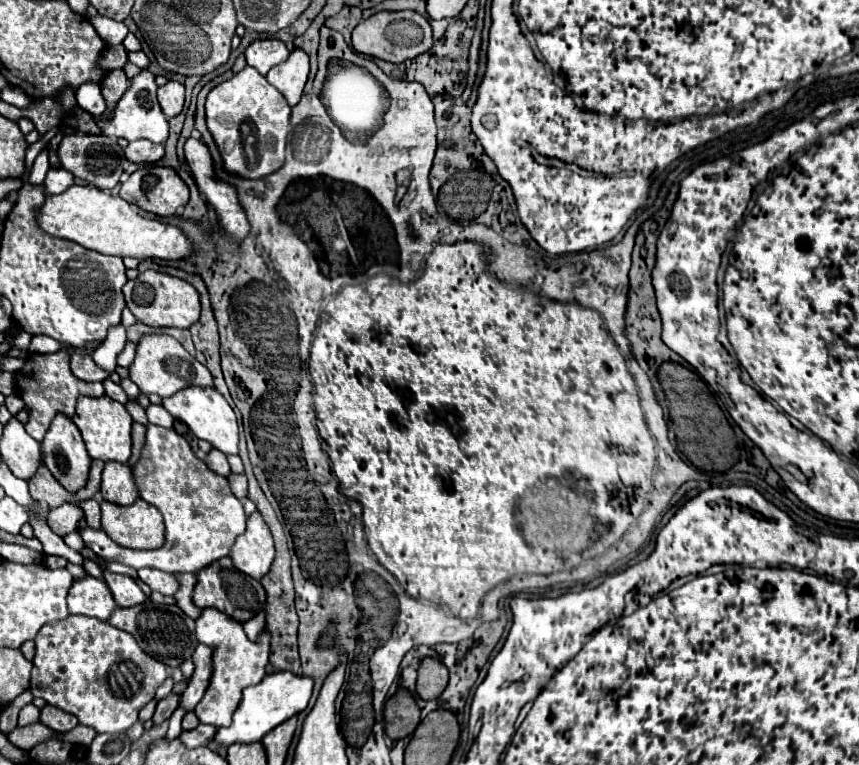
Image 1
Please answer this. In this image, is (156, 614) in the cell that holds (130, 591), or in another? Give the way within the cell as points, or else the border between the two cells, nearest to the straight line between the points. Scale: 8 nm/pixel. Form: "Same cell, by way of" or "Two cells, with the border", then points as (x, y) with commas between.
Two cells, with the border (117, 608), (134, 607), (135, 605), (145, 603), (145, 601), (148, 601), (149, 599)

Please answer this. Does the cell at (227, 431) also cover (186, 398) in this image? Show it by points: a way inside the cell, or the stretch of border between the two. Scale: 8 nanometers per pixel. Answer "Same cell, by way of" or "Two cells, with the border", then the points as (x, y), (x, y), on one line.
Same cell, by way of (205, 415)

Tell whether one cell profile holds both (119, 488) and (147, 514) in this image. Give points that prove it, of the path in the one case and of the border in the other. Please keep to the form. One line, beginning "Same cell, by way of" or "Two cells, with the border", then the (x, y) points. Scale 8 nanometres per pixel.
Two cells, with the border (100, 499), (112, 501), (113, 503), (117, 503), (117, 505), (127, 506), (132, 505), (140, 496)

